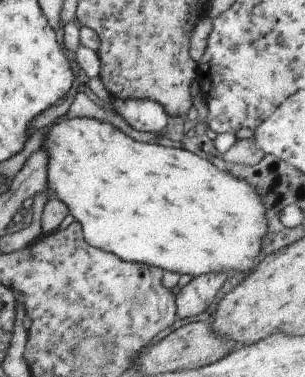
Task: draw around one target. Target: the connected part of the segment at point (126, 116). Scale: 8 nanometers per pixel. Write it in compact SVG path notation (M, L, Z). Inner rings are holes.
M109 97L115 110L137 132L161 132L165 130L168 115L153 100L117 100Z

